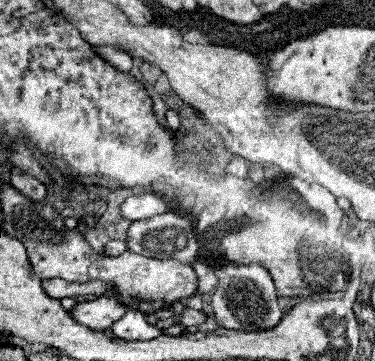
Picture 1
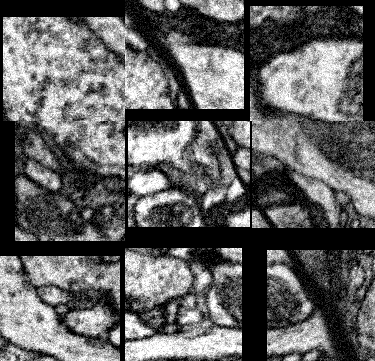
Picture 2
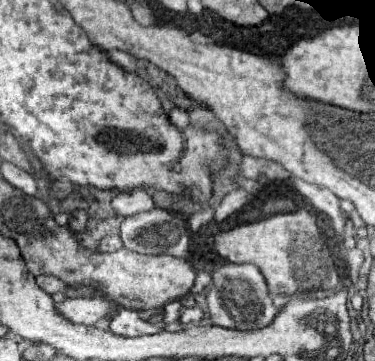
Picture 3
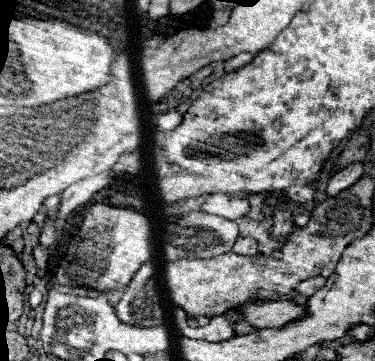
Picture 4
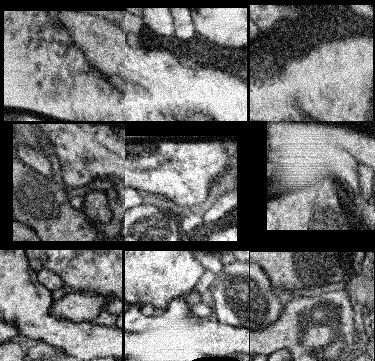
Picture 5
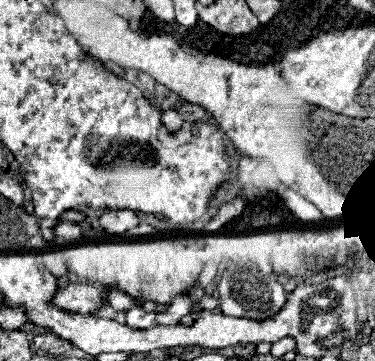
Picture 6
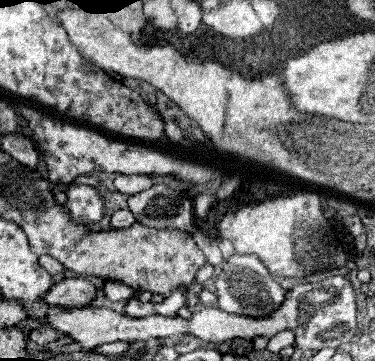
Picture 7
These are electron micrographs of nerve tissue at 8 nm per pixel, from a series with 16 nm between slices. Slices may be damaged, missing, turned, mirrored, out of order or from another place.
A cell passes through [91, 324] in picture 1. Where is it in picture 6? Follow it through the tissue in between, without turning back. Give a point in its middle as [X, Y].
[77, 298]

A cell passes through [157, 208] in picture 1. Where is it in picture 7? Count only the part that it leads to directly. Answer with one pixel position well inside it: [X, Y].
[126, 184]

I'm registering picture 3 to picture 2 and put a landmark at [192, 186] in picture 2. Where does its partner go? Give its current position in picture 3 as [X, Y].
[180, 206]

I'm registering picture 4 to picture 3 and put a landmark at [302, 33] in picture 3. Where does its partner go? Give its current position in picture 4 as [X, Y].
[95, 28]

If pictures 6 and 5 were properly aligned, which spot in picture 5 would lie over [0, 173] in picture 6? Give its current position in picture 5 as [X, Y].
[28, 145]

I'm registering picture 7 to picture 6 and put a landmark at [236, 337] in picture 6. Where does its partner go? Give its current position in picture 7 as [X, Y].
[232, 333]

